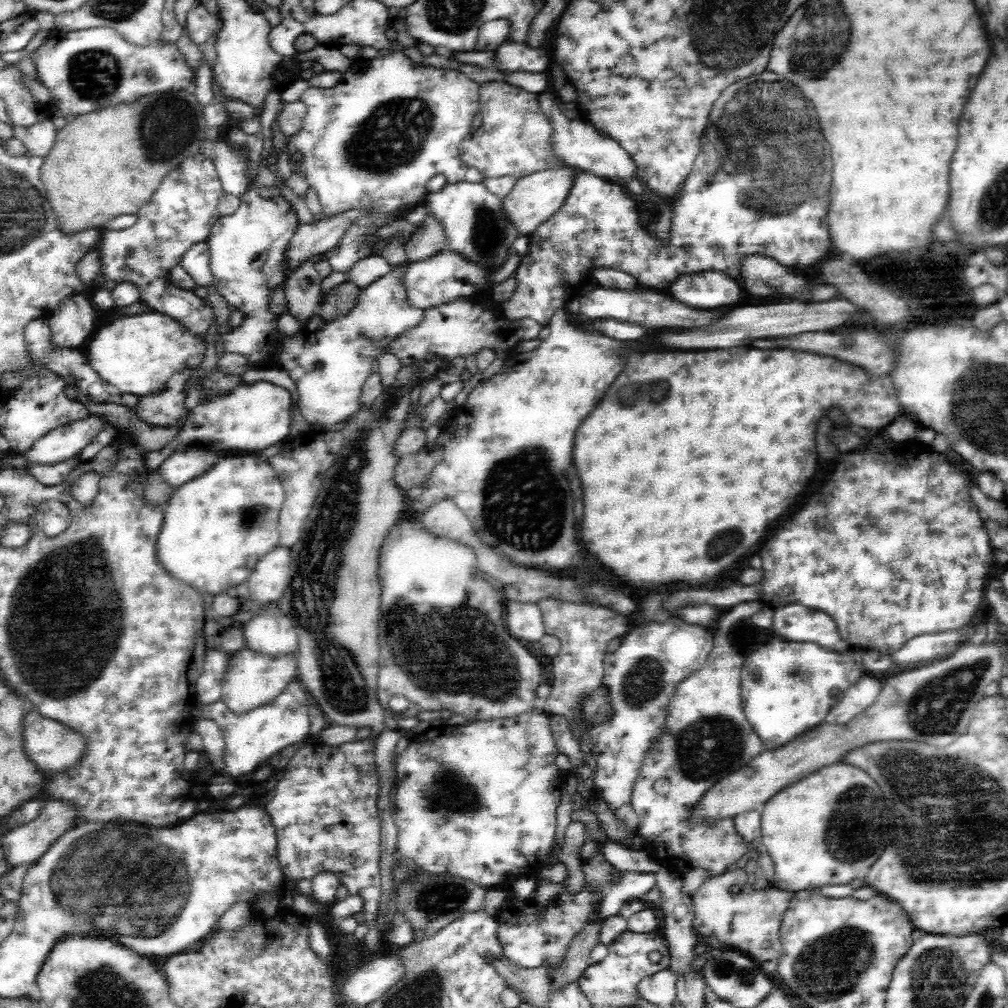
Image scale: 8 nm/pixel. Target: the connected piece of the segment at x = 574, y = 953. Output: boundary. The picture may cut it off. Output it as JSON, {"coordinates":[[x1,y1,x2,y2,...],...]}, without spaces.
{"coordinates":[[599,906,594,908,593,915,590,916,590,920,586,922,585,926,582,928,580,932,578,932,576,938,572,940,572,944,570,944,570,947,568,947,568,950,566,951,564,961,560,964,560,966,550,970,551,972,551,986,550,986,550,993,551,995,551,988,557,987,557,986,564,986,565,984,570,984,575,982,578,982,578,980,582,977,582,974,588,969,588,966,591,966,588,963,590,952,592,950,592,947,596,946,596,944,599,942,599,931,603,924,603,920,599,919]]}

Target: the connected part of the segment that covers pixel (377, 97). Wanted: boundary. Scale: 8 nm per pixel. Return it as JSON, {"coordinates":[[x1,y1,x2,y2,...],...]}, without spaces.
{"coordinates":[[384,50,372,59,353,61,337,86,324,90,310,87,302,94,300,100,307,106,305,119,301,129,288,138,288,152,302,154,299,172,317,193,325,218,346,213,348,209,361,213,361,218,342,235,338,252,328,259,332,270,345,272,355,262,370,256,372,246,366,244,366,236,374,236,374,220,388,212,402,217,408,204,420,202,426,196,427,188,422,186,430,178,442,174,448,184,465,179,467,164,460,158,459,146,471,133,472,120,479,111,480,92,466,92,466,84,458,84,458,78,460,74,452,76,452,80,434,78,434,67,424,68,408,52]]}

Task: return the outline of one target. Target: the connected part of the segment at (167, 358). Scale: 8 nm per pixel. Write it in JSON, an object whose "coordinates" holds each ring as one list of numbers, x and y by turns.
{"coordinates":[[142,313,114,320,98,330,94,340,85,344,85,359,102,380,124,394,143,397,159,393,176,372,184,368,198,368,207,347,204,338,196,337,175,318,160,313]]}

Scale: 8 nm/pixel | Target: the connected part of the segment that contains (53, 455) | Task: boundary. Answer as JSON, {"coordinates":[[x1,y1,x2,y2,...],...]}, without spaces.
{"coordinates":[[89,415,80,422,68,423,68,426,52,430,41,437,22,456,29,463,38,465,56,465,57,463,79,457,81,451,99,434,106,420]]}

